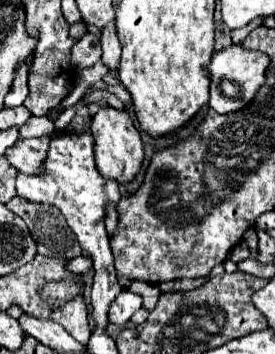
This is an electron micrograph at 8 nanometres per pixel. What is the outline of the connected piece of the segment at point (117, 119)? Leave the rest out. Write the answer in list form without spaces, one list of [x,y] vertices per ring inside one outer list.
[[[110,106],[100,108],[98,114],[94,114],[92,124],[90,124],[92,136],[94,136],[94,162],[96,170],[110,180],[116,180],[118,184],[132,182],[138,170],[142,168],[144,162],[144,146],[140,140],[140,132],[136,130],[130,114],[114,110]]]

